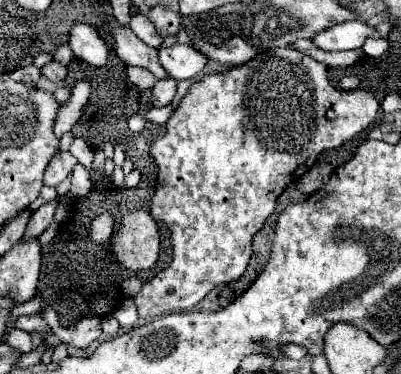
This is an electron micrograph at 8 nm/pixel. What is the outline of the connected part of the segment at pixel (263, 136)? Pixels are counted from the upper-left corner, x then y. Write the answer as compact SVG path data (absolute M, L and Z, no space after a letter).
M282 47L282 49L276 49L274 53L256 55L252 61L248 61L242 67L220 71L220 73L214 73L214 75L204 77L202 81L194 83L190 87L190 91L184 95L184 99L178 105L178 109L168 119L166 133L162 137L158 137L150 145L150 151L148 151L150 157L156 161L156 167L158 167L158 179L156 179L156 189L154 189L154 195L152 195L152 201L150 201L152 203L150 213L156 215L168 227L168 231L170 231L172 261L170 261L170 265L164 271L160 271L150 281L146 281L144 287L140 289L140 293L134 297L134 303L138 307L140 317L160 317L160 315L168 315L168 313L174 313L174 311L188 311L196 303L200 303L204 299L204 295L210 293L216 285L226 285L230 281L240 279L242 273L246 271L250 255L252 255L252 235L256 231L260 231L262 225L266 223L266 219L272 215L276 199L280 197L280 193L290 183L300 179L316 163L316 157L322 151L340 147L342 143L346 143L348 139L358 135L360 131L368 129L370 123L376 119L376 115L378 115L378 101L376 101L376 97L370 91L360 91L360 89L342 91L340 87L334 87L328 81L328 67L324 63L314 61L312 57L302 55L302 53L294 51L292 47Z

